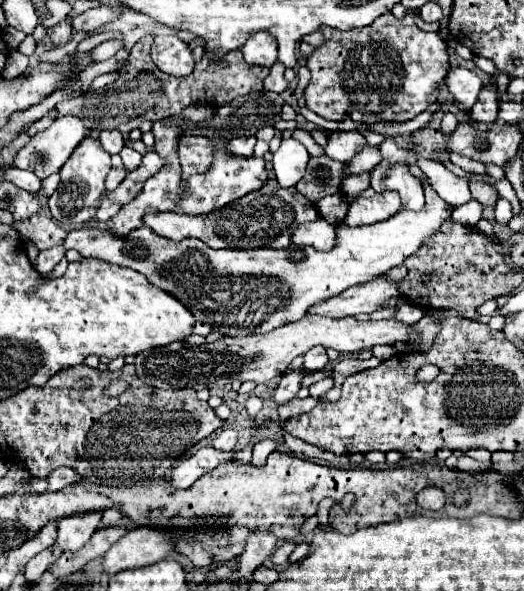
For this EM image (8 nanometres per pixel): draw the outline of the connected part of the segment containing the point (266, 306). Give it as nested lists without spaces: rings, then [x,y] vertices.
[[[422,182],[425,191],[425,204],[422,210],[412,212],[402,208],[388,220],[370,224],[370,226],[356,226],[350,228],[346,224],[340,224],[336,228],[336,248],[330,252],[318,252],[308,246],[288,246],[286,250],[274,250],[274,248],[254,248],[254,250],[214,250],[206,246],[198,238],[186,238],[180,242],[168,240],[164,236],[158,236],[148,226],[136,228],[136,232],[130,232],[128,236],[114,236],[108,230],[100,230],[96,226],[84,226],[78,230],[68,232],[62,246],[78,250],[86,258],[100,258],[104,262],[126,266],[132,270],[138,270],[148,278],[150,284],[156,288],[162,288],[164,292],[172,294],[176,300],[180,300],[198,322],[220,322],[220,332],[226,336],[246,336],[252,332],[268,332],[272,328],[278,328],[280,324],[296,322],[302,316],[306,316],[308,308],[330,300],[344,292],[346,288],[354,284],[362,284],[372,280],[372,276],[386,274],[390,268],[400,266],[408,256],[412,256],[424,242],[432,238],[432,234],[444,224],[444,220],[450,218],[452,206],[438,196],[434,188],[430,188],[427,182]]]

